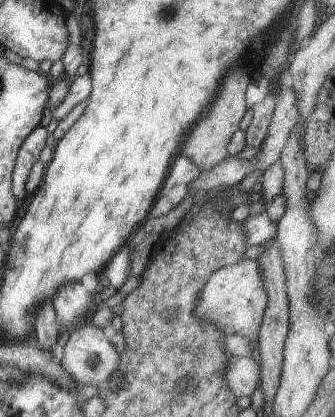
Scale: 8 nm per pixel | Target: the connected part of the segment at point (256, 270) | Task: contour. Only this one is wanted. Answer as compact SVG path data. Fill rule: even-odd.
M253 259L241 260L228 267L216 270L202 288L194 308L202 321L207 321L226 335L239 335L249 342L257 342L260 326L269 297L258 262Z

